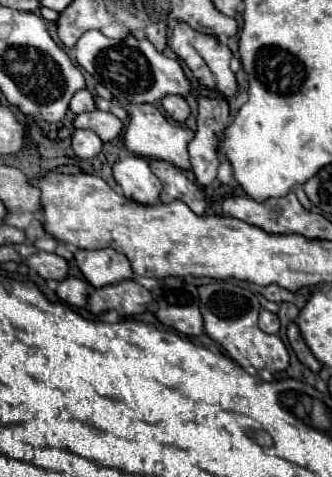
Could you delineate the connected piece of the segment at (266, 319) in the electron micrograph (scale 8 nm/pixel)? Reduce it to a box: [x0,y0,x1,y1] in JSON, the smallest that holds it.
[259,309,279,333]

